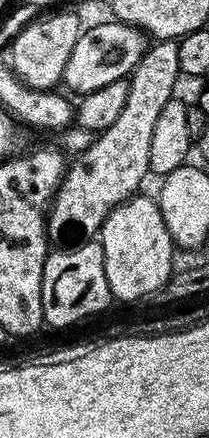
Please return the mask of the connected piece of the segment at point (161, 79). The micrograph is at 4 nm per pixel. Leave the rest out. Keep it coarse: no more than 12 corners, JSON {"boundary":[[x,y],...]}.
{"boundary":[[153,43],[114,126],[67,165],[49,241],[99,237],[150,176],[150,138],[182,76]]}

